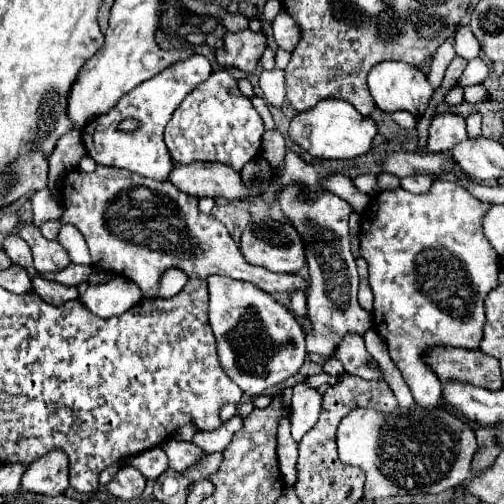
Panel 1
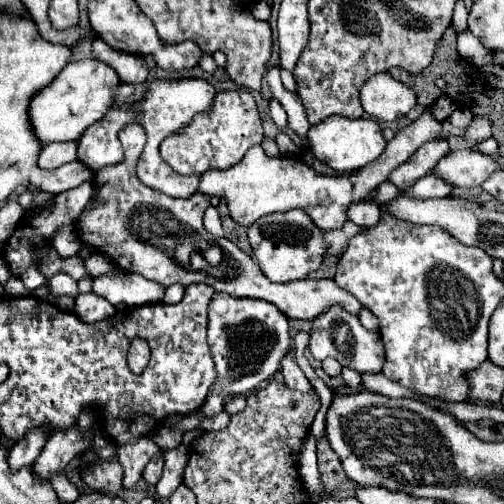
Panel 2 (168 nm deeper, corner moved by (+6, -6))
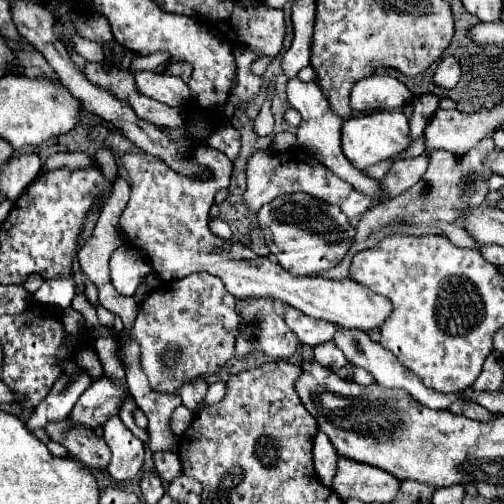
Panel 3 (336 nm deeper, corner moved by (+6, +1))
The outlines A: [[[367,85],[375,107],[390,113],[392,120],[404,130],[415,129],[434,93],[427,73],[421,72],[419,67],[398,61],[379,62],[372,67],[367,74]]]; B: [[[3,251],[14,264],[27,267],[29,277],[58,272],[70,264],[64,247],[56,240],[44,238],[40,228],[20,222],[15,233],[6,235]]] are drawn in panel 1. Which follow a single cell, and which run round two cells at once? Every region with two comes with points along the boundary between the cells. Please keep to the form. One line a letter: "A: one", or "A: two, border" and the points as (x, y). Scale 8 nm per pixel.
A: two, border (390, 113), (398, 109), (405, 109), (413, 115), (421, 117)
B: two, border (16, 232), (28, 246), (32, 265), (38, 271)

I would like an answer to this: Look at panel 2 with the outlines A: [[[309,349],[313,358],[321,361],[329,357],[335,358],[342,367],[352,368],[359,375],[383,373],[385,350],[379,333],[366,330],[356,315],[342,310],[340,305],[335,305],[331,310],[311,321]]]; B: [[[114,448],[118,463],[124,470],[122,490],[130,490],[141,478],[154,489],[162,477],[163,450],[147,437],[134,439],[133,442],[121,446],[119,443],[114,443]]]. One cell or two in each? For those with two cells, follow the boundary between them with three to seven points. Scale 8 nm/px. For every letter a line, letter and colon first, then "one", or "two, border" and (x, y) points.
A: one
B: two, border (161, 454), (154, 455), (145, 464), (142, 471), (143, 477)

